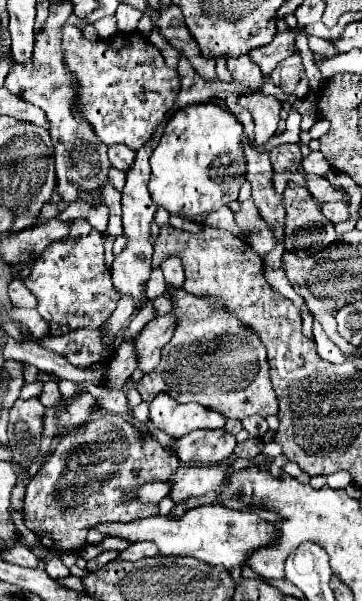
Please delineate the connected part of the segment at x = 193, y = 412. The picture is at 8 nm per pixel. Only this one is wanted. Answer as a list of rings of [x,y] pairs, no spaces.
[[[160,392],[150,402],[150,420],[158,430],[166,432],[172,438],[180,438],[182,434],[188,434],[198,428],[214,430],[226,424],[226,418],[222,418],[222,414],[206,410],[196,402],[190,404],[174,402],[174,398],[166,392]]]

